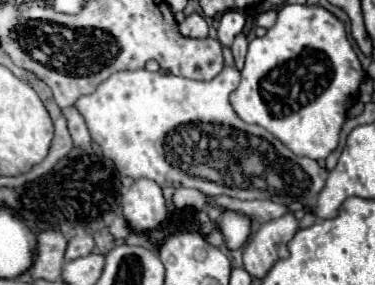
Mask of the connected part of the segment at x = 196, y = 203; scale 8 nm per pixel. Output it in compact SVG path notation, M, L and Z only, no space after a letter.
M179 187L173 193L173 203L179 209L203 209L205 203L209 201L209 197L205 197L203 193L199 193L197 189L187 189L187 187Z

